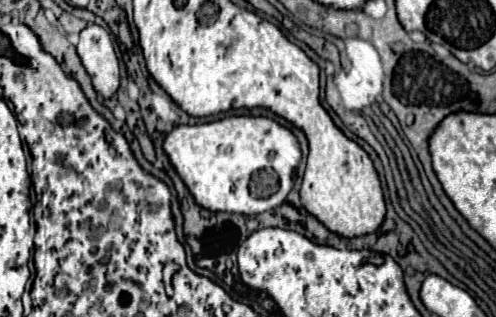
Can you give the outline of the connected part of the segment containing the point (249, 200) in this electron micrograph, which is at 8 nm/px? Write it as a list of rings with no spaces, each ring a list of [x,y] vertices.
[[[224,117],[200,125],[178,125],[164,139],[164,153],[174,165],[176,173],[192,193],[194,201],[208,211],[226,211],[246,217],[280,207],[290,189],[294,187],[294,173],[300,163],[298,139],[286,127],[278,125],[268,117]]]

